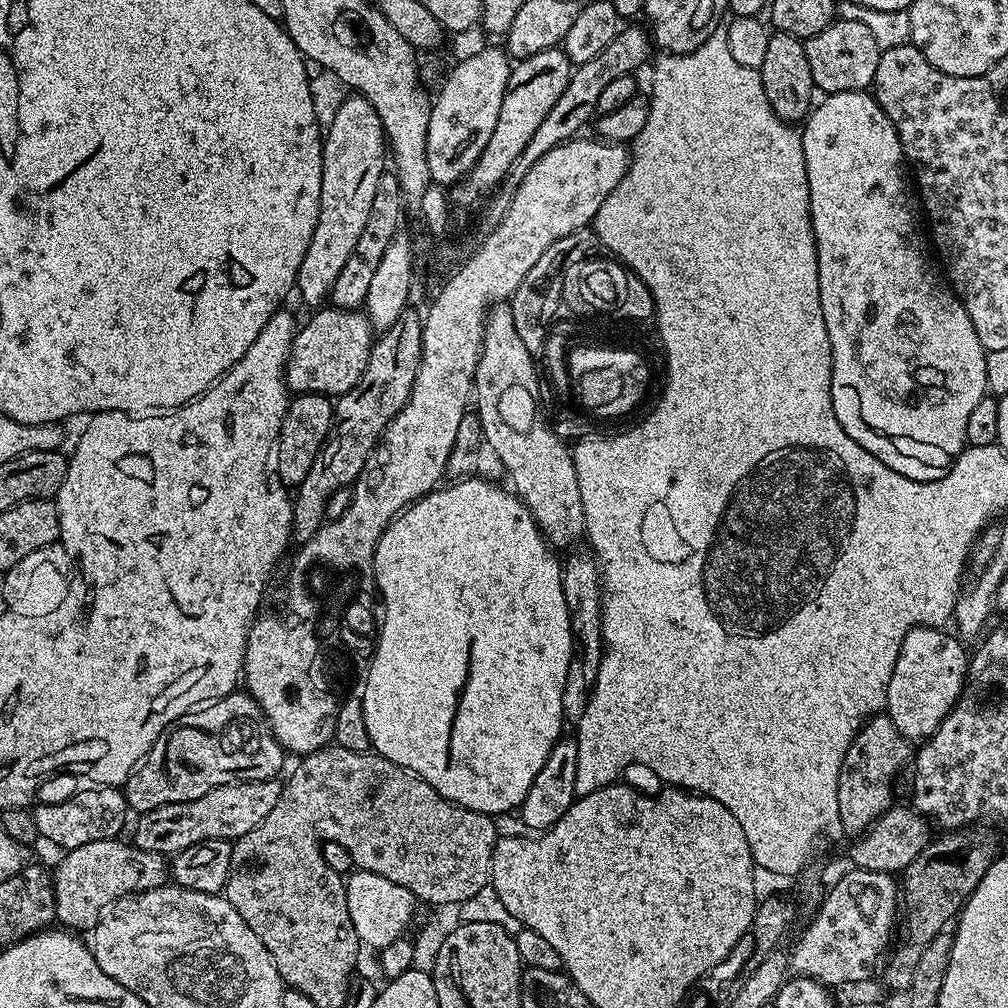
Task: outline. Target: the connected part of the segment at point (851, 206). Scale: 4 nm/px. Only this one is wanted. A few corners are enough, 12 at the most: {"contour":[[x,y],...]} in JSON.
{"contour":[[803,121],[834,414],[937,480],[989,391],[894,122]]}

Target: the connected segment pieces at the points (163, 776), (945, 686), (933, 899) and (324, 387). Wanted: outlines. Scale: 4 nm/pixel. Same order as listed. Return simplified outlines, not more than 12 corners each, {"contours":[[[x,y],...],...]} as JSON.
{"contours":[[[237,690],[175,720],[124,781],[143,814],[277,779],[284,747]],[[910,630],[886,714],[910,742],[936,733],[968,678],[965,645]],[[988,826],[937,835],[900,878],[900,935],[883,963],[908,990],[1002,848]],[[324,306],[292,340],[292,394],[339,398],[362,378],[374,329]]]}

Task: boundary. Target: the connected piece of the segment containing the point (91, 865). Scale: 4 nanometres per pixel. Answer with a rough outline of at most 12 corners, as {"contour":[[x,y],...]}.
{"contour":[[123,839],[67,849],[56,920],[84,934],[118,898],[170,880],[163,852]]}

